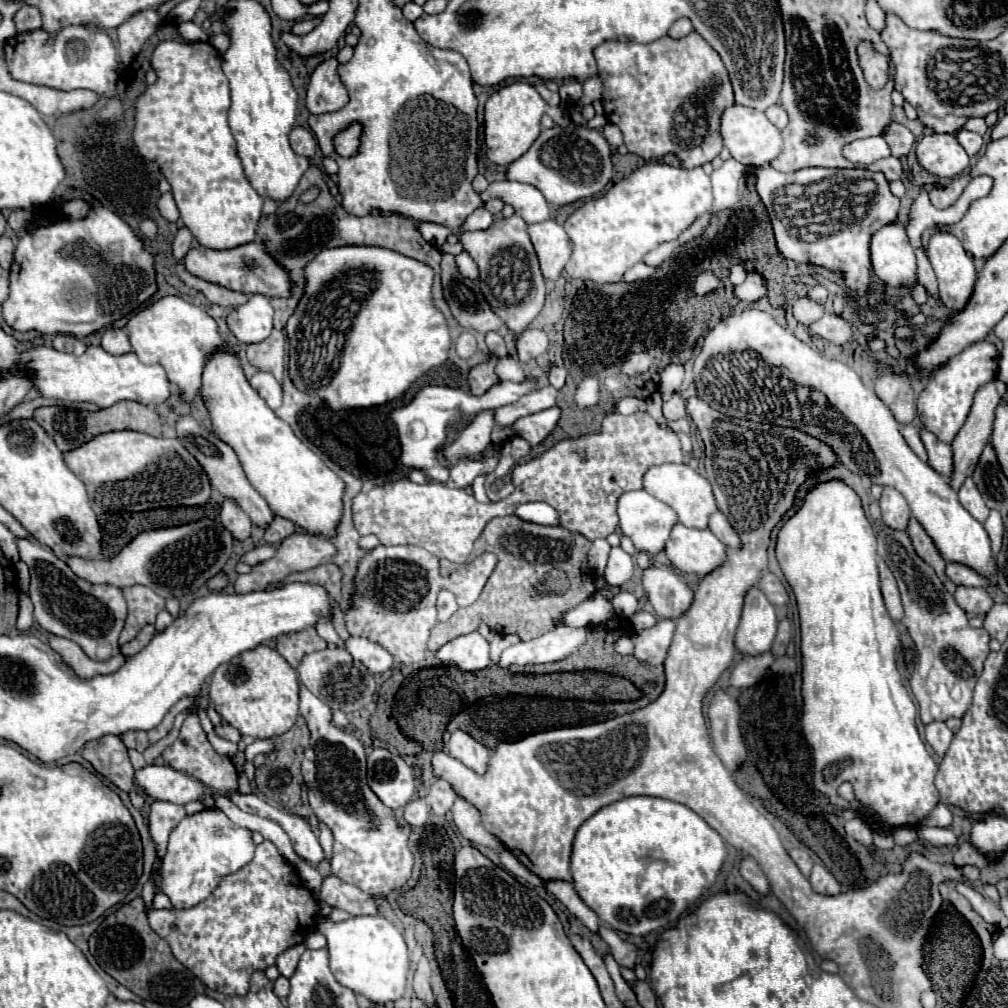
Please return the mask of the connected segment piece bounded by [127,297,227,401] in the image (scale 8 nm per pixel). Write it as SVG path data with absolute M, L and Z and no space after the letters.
M163 297L145 311L131 317L127 323L127 335L141 363L159 363L165 369L169 381L177 385L179 397L183 401L193 401L201 395L201 373L207 357L227 349L227 341L221 337L215 319L205 309L181 297Z

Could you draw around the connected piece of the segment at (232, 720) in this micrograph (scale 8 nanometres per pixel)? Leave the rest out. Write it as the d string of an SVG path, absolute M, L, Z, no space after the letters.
M261 645L261 647L255 647L253 651L243 651L241 655L217 667L209 683L209 699L213 709L229 725L239 729L241 735L251 735L255 739L269 739L269 737L287 733L299 717L299 677L295 669L275 649Z

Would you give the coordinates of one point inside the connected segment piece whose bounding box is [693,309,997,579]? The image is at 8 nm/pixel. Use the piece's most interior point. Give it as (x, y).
(750, 367)

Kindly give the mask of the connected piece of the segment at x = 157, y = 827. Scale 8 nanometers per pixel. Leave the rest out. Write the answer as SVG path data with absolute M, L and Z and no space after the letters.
M153 801L149 807L149 817L147 817L147 825L149 831L157 843L157 855L165 855L165 847L169 841L169 833L173 831L173 827L177 827L177 823L185 817L185 807L183 805L175 805L175 803L167 803L167 801Z

